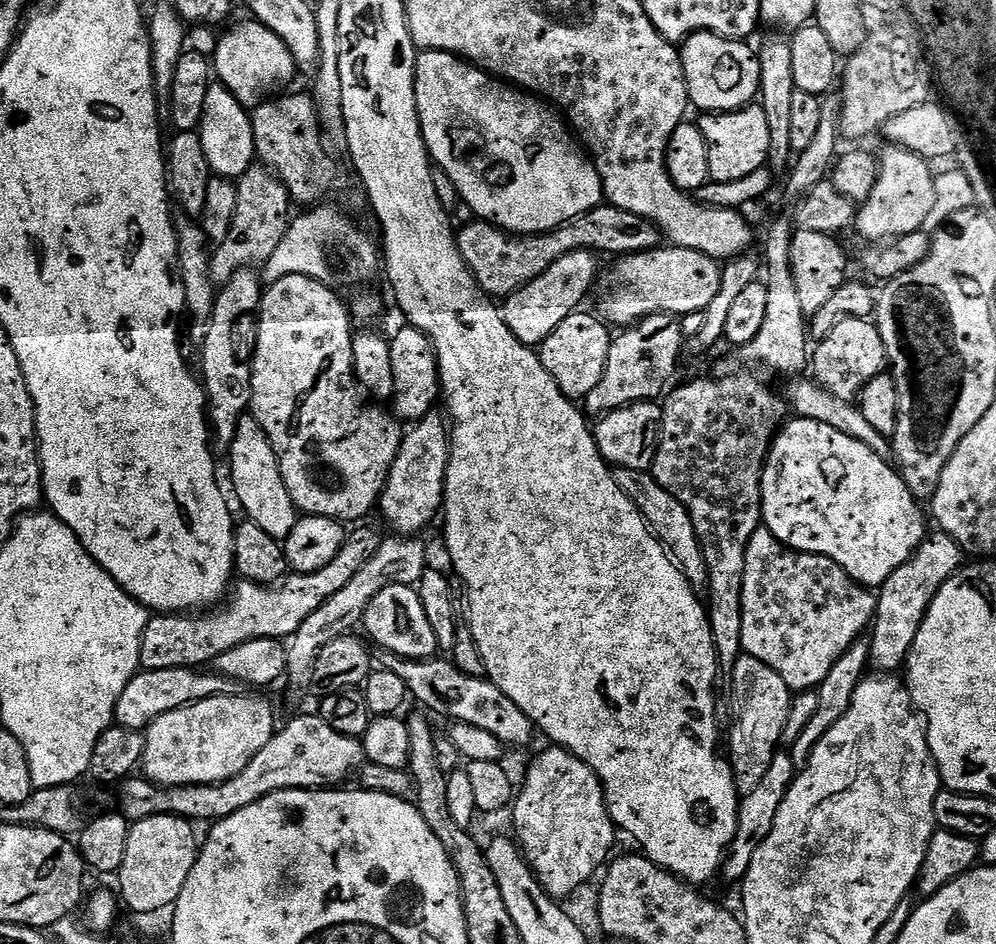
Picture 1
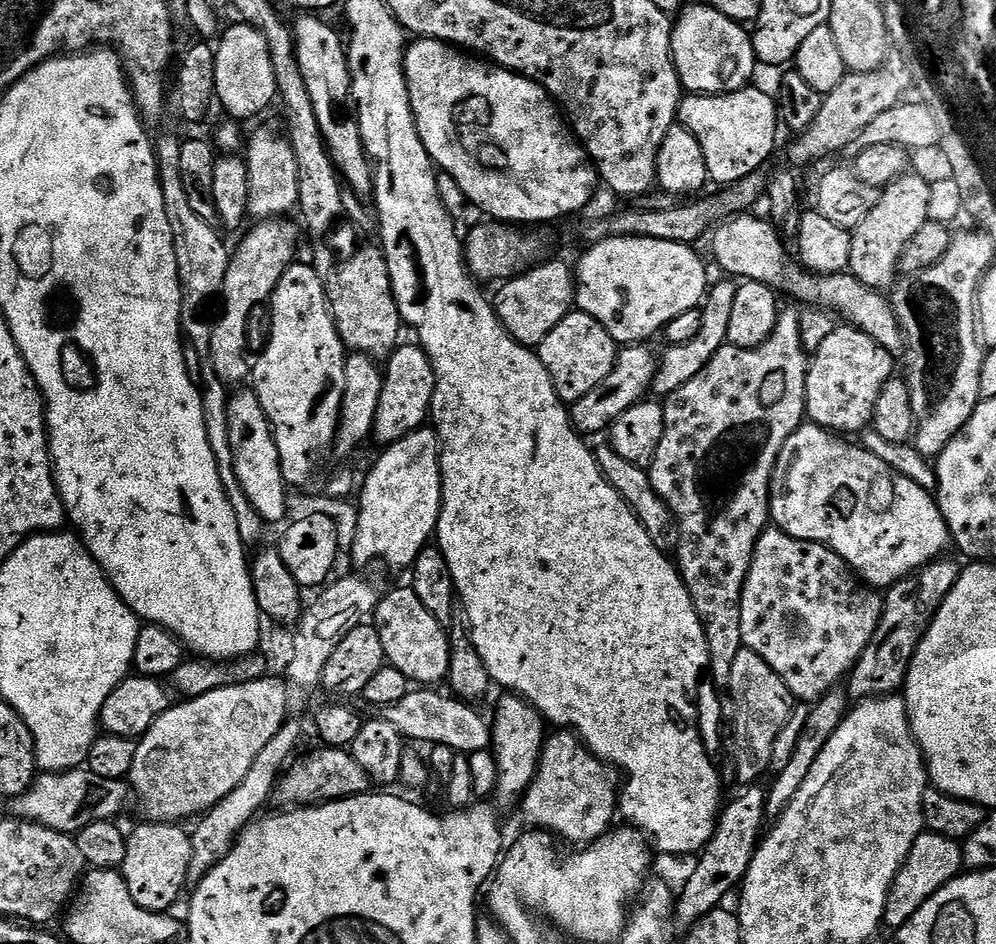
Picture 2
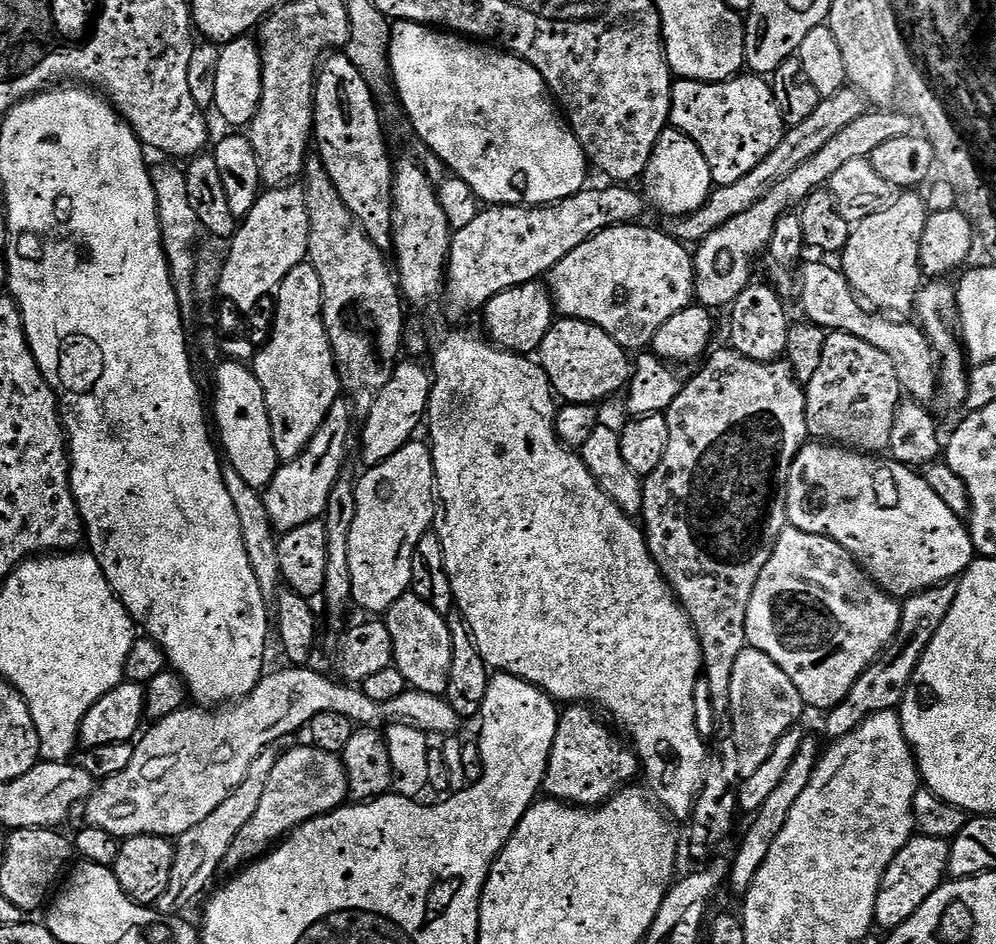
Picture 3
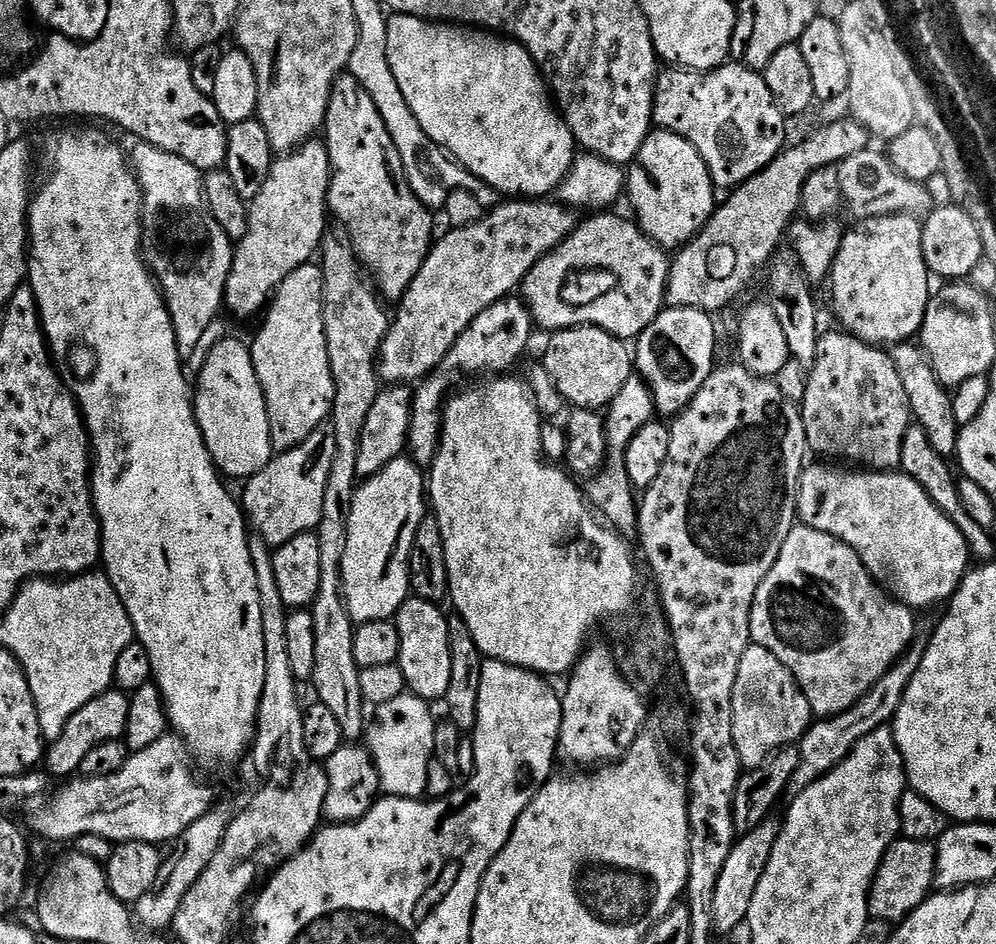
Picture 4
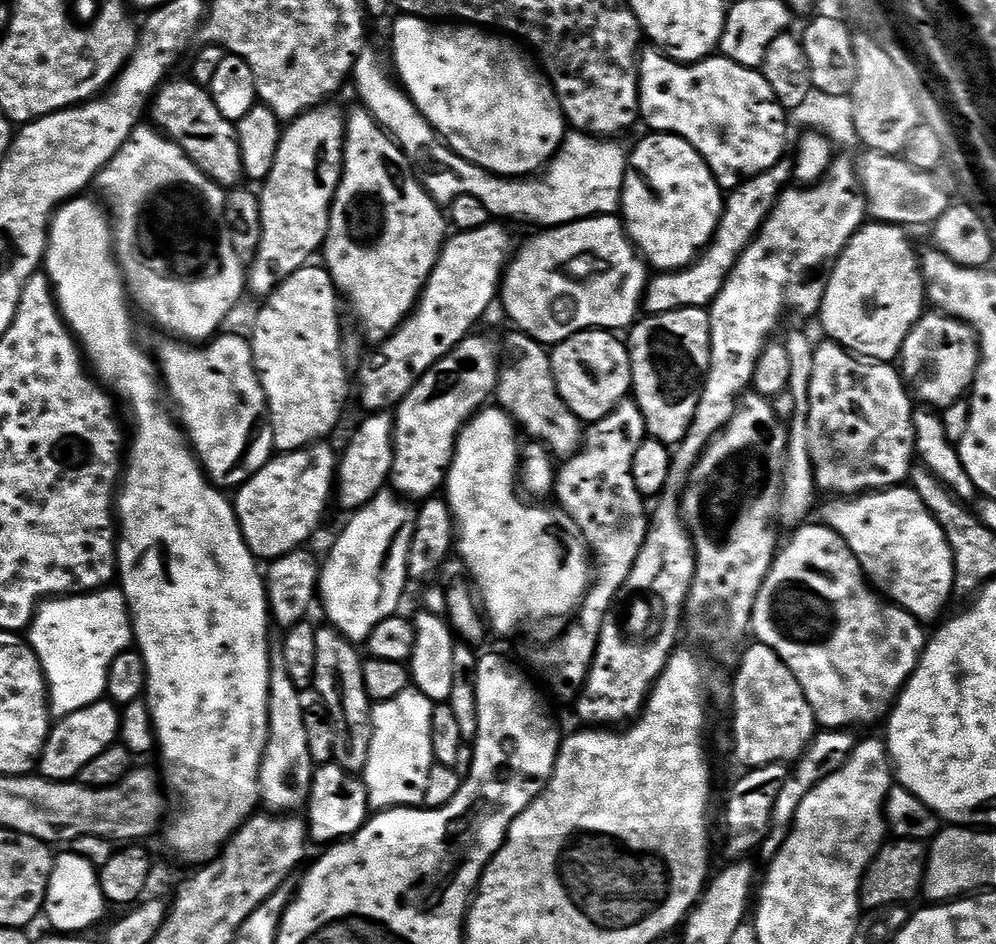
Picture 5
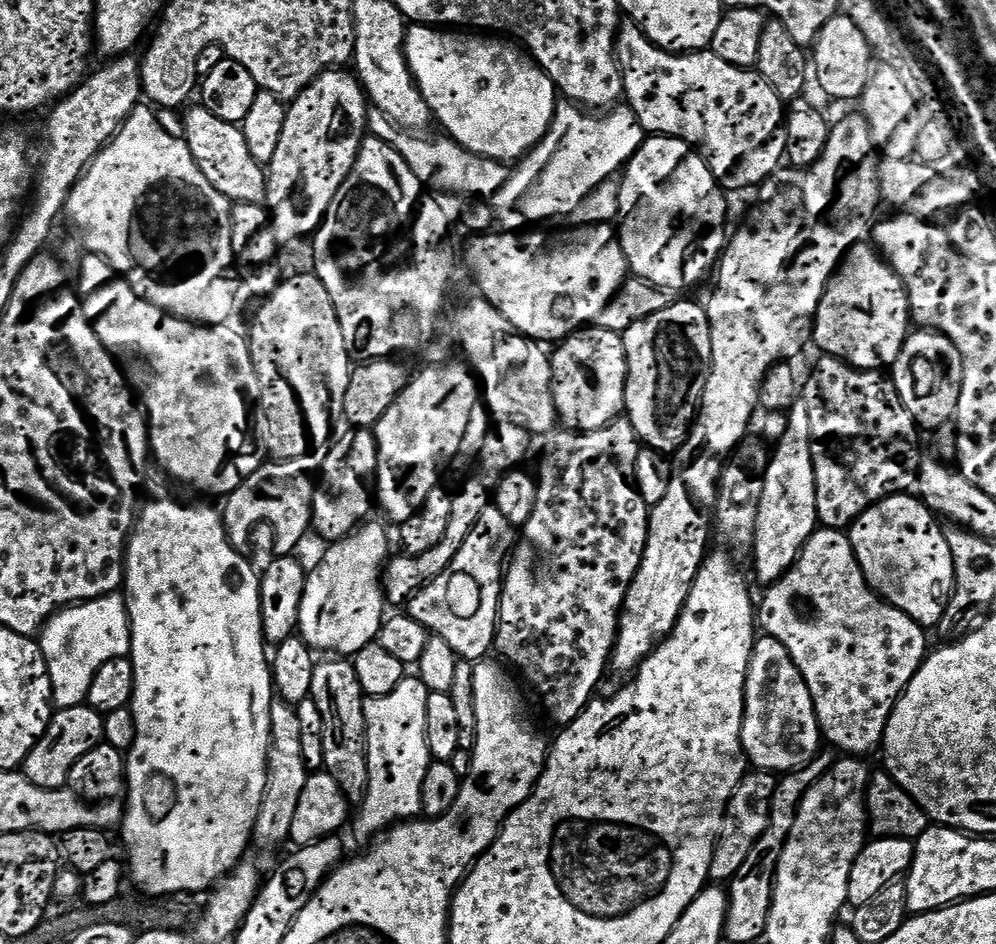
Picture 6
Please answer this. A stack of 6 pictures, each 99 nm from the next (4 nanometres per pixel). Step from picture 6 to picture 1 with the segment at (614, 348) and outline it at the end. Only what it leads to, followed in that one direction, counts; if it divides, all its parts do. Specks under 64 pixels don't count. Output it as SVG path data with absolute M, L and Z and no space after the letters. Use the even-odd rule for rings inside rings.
M577 310L560 323L558 330L550 334L538 345L538 355L542 366L554 378L558 390L573 402L580 402L594 390L606 370L607 356L613 341L613 333L608 333L609 325L599 315L591 316L585 310Z

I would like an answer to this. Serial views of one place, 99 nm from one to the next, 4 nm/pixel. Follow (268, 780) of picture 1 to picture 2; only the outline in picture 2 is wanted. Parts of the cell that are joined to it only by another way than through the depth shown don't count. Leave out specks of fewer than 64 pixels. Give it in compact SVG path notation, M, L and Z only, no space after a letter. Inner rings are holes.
M88 767L71 768L69 772L53 772L37 775L36 781L26 794L11 797L11 815L18 820L41 824L50 830L75 834L81 832L90 822L115 821L116 815L130 800L130 788L124 780L98 778Z

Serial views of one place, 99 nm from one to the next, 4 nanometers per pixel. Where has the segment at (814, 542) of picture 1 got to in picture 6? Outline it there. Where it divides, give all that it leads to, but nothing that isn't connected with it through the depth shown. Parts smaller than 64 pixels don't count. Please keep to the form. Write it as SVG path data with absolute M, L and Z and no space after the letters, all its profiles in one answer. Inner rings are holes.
M893 494L871 504L847 529L848 540L868 585L876 591L877 596L905 612L914 623L925 630L935 629L942 614L946 614L946 606L950 602L956 581L954 558L944 537L944 528L936 523L937 517L923 500L912 494Z

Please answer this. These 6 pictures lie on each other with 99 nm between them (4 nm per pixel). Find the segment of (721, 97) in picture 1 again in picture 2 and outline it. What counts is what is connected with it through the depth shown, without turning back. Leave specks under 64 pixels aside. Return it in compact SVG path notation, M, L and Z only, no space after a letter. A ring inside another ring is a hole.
M702 2L689 3L675 17L672 26L672 65L680 79L681 89L688 94L719 94L739 85L744 68L757 67L749 29L726 14Z

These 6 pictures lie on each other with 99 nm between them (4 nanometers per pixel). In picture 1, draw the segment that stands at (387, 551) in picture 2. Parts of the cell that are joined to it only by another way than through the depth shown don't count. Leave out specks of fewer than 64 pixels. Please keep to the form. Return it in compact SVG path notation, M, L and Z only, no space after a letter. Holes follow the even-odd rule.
M433 410L415 425L413 432L409 431L405 435L404 441L400 443L398 458L388 475L388 481L384 487L384 493L380 496L378 505L379 511L384 511L384 516L397 528L400 534L420 534L420 531L431 522L437 519L438 513L442 508L444 498L444 479L448 469L448 458L450 455L450 428L446 423L445 417L439 416L439 411Z

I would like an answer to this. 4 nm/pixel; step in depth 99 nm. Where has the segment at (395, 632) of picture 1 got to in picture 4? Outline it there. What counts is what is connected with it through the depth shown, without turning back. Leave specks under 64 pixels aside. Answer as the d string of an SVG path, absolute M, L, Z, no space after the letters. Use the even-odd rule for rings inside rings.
M410 596L394 617L399 630L399 665L407 689L429 702L441 701L450 686L451 661L449 626L445 612L431 600Z

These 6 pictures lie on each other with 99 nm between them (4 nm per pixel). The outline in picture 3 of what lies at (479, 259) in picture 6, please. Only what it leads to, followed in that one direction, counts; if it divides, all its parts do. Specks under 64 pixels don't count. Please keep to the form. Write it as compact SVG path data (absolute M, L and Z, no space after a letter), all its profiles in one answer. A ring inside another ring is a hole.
M636 222L618 224L612 228L602 229L601 232L594 233L588 241L582 242L577 249L570 251L570 254L566 254L546 276L546 287L552 293L552 303L555 311L561 317L570 320L585 320L602 330L606 330L606 334L610 334L610 338L614 338L614 342L618 342L625 350L633 350L632 348L636 348L635 350L647 349L652 343L654 334L658 334L658 330L662 330L662 326L666 326L666 322L670 322L670 318L674 318L674 314L678 314L683 308L689 307L693 303L696 288L696 270L693 253L685 245L681 244L680 241L666 235L659 227L639 228L640 226Z

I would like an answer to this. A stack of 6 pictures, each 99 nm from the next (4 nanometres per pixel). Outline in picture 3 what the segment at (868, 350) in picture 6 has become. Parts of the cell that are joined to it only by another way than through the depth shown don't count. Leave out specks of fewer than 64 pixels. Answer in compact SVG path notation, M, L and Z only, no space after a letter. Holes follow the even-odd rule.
M908 190L882 210L870 214L848 233L842 253L842 271L861 301L884 314L908 314L913 311L916 294L922 287L920 243L930 208L915 191Z

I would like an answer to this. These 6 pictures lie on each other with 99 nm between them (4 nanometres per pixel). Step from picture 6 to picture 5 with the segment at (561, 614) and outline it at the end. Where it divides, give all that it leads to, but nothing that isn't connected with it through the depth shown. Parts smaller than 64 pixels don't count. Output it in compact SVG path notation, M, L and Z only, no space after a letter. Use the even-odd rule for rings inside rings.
M626 399L614 406L606 418L587 425L584 443L559 465L555 473L554 499L560 503L559 511L564 511L580 527L594 557L594 579L571 617L568 632L534 649L528 656L533 670L560 696L575 697L583 688L604 620L624 588L648 536L650 512L644 509L646 498L638 486L634 486L632 473L634 450L638 450L646 438L647 430L635 399Z

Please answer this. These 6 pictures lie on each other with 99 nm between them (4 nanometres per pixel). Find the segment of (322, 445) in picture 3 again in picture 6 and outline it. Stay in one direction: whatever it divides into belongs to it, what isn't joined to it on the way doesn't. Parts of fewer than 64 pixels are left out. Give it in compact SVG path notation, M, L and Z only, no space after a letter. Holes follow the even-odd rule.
M309 454L302 458L293 460L278 460L275 462L265 462L260 465L259 470L250 474L238 490L228 493L226 503L222 508L224 517L224 528L228 531L230 542L242 553L251 553L252 536L260 543L260 548L264 552L272 552L273 557L290 556L297 550L300 539L312 528L312 499L316 493L318 483L318 473L321 471L322 464L319 459L315 460L315 455Z

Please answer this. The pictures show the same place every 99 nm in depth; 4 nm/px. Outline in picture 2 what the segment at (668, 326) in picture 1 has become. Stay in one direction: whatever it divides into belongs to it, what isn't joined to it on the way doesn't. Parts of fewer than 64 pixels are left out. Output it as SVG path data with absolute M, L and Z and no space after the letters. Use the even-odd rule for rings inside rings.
M627 345L616 356L614 370L602 380L589 394L575 401L569 409L569 420L572 426L583 437L589 438L592 434L598 434L602 430L607 431L613 421L639 403L651 387L653 377L659 368L657 353L652 353L647 345Z

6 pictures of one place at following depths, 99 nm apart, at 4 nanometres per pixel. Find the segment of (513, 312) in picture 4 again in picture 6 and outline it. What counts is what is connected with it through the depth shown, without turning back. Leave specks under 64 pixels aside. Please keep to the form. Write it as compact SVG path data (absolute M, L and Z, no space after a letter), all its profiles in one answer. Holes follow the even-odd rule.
M467 363L460 364L436 364L433 368L424 368L420 373L413 375L409 379L408 384L401 393L398 394L397 400L384 414L374 427L376 434L376 449L378 450L378 462L376 463L376 474L374 477L374 500L380 503L380 508L393 520L396 526L405 524L407 520L420 509L422 502L426 502L426 494L430 494L430 490L434 490L440 483L440 471L455 458L460 452L460 447L464 444L464 435L468 432L468 427L472 424L472 411L475 410L476 404L478 408L478 381L471 368Z

